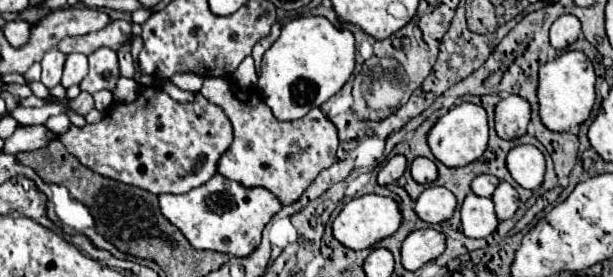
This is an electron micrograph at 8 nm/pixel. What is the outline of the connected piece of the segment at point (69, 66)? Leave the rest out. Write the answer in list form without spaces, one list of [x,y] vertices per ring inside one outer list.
[[[69,54],[67,56],[67,62],[65,62],[65,70],[63,70],[63,86],[69,88],[73,84],[79,84],[85,74],[89,70],[89,64],[87,64],[87,56],[85,54]]]

